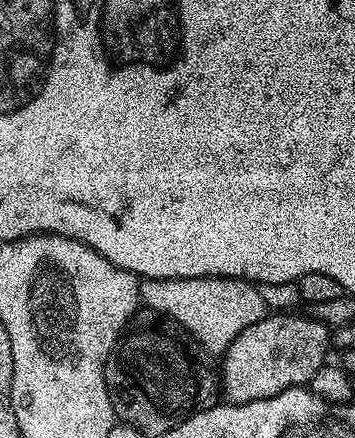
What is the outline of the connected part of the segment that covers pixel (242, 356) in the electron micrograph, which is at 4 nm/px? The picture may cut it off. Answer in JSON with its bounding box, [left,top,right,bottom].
[220,311,332,405]

